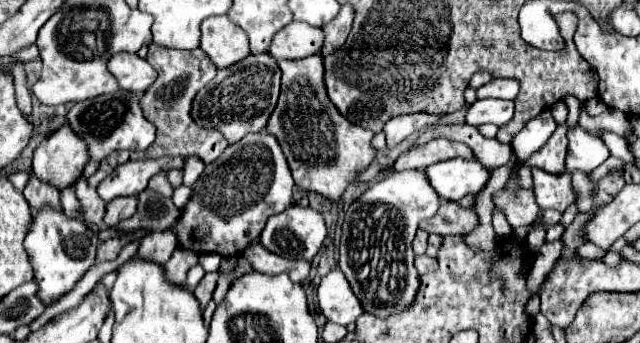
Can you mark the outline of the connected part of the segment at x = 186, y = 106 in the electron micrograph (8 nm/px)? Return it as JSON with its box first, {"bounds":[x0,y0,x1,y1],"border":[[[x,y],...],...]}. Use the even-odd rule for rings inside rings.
{"bounds":[133,44,229,164],"border":[[[149,44],[147,62],[157,70],[157,80],[147,88],[147,92],[141,98],[141,110],[145,118],[153,118],[153,124],[157,126],[157,138],[153,146],[145,152],[133,154],[133,158],[157,158],[157,156],[197,156],[205,164],[213,162],[221,156],[221,152],[229,146],[225,142],[225,136],[221,136],[217,130],[199,128],[191,118],[191,102],[195,94],[217,74],[217,66],[207,58],[207,54],[199,48],[195,50],[169,50],[161,48],[157,44]]]}

